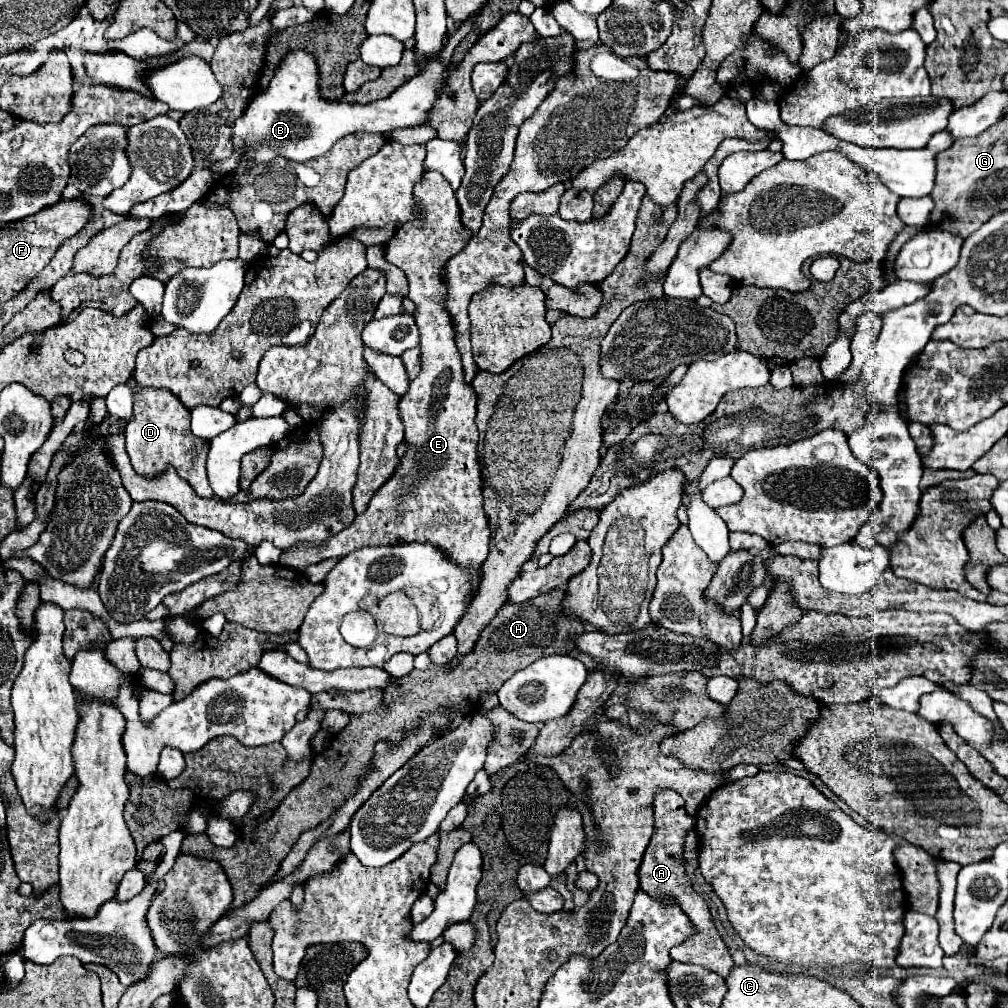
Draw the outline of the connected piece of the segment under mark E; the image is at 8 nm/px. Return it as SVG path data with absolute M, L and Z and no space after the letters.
M426 170L418 184L414 186L414 206L422 212L422 220L406 222L396 230L396 234L384 246L386 262L398 266L410 284L408 298L416 304L416 324L420 330L420 348L422 348L422 370L418 378L410 382L410 390L398 402L400 420L406 428L406 442L410 442L410 454L400 460L400 468L396 470L394 478L382 486L374 498L370 500L364 514L356 516L346 530L330 536L324 542L298 542L296 546L284 550L280 554L280 564L292 570L302 572L306 566L316 564L320 560L332 556L346 556L360 546L386 546L398 542L430 542L446 550L464 570L472 572L488 558L488 542L490 542L490 528L488 518L484 514L484 500L482 500L482 472L478 464L478 428L474 424L476 418L476 392L472 386L466 386L462 378L462 362L458 358L458 348L454 346L454 328L446 310L442 310L442 298L446 288L442 286L442 266L460 250L464 250L466 242L470 242L472 234L460 222L460 208L450 188L450 182L436 172Z

